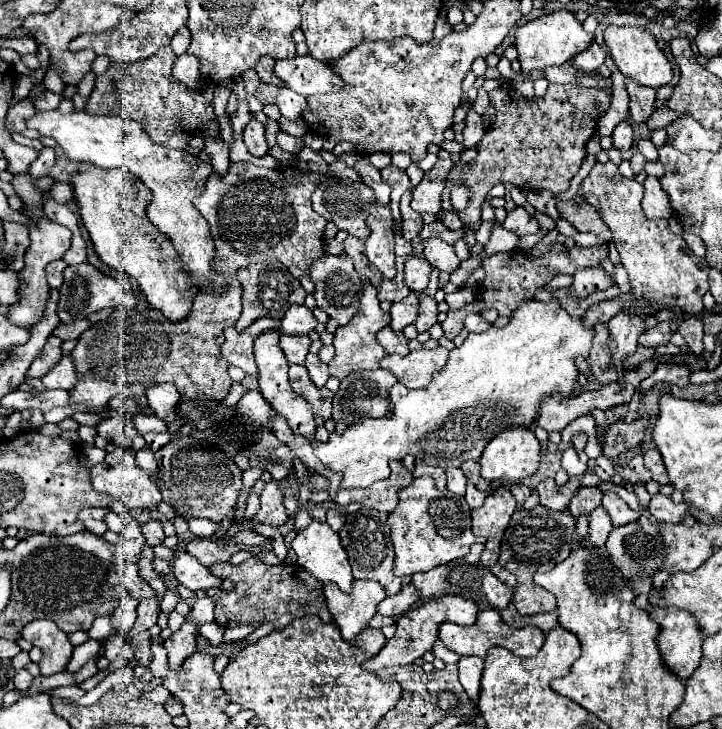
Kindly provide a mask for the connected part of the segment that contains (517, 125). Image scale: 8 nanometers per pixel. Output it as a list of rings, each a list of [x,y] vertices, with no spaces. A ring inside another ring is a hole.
[[[578,83],[548,85],[544,97],[524,99],[514,85],[500,85],[490,91],[490,101],[496,109],[492,125],[476,145],[476,159],[468,165],[454,165],[442,191],[442,209],[454,211],[450,203],[450,187],[464,179],[472,187],[468,207],[458,211],[464,225],[480,221],[480,209],[492,185],[512,181],[520,189],[548,189],[562,193],[570,187],[570,179],[578,173],[586,159],[586,143],[596,133],[602,115],[608,111],[612,93],[600,87],[580,87]]]

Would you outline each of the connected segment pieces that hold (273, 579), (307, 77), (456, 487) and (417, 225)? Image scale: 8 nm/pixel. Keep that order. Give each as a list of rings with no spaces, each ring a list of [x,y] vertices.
[[[248,559],[240,565],[232,565],[232,563],[214,563],[210,565],[210,571],[220,577],[220,579],[228,579],[234,589],[232,591],[214,591],[212,597],[218,597],[216,601],[216,623],[224,625],[224,627],[236,627],[242,623],[264,623],[270,621],[274,623],[276,629],[286,627],[290,621],[294,621],[296,617],[304,617],[304,615],[318,615],[320,609],[326,609],[324,603],[324,593],[322,593],[322,583],[308,575],[308,571],[304,571],[298,565],[266,565],[260,559]]]
[[[310,55],[306,57],[292,57],[292,59],[278,59],[274,67],[274,75],[292,91],[300,95],[318,95],[340,91],[344,81],[338,75],[328,71],[328,63],[316,61]]]
[[[448,469],[448,491],[454,495],[464,495],[466,491],[466,477],[462,473],[462,469]]]
[[[406,191],[400,199],[400,213],[402,213],[402,235],[404,239],[412,239],[420,233],[424,221],[420,217],[420,213],[416,213],[412,207],[410,207],[410,197],[412,197],[412,191]]]

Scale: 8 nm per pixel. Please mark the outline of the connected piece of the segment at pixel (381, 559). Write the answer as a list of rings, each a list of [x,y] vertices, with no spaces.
[[[382,511],[350,513],[346,515],[346,523],[340,529],[340,539],[342,539],[344,551],[348,553],[354,579],[374,579],[384,587],[388,595],[396,595],[404,585],[410,583],[410,579],[392,575],[394,549],[392,549],[392,537],[390,537],[390,527],[386,523],[386,517],[388,515]]]

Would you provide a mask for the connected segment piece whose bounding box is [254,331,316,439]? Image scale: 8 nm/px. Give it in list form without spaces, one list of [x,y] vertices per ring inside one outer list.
[[[264,331],[254,341],[254,357],[256,357],[256,365],[258,365],[258,385],[260,385],[258,389],[260,389],[262,397],[274,407],[274,411],[278,411],[280,415],[284,415],[288,419],[288,425],[294,433],[312,439],[314,431],[316,431],[312,407],[304,397],[300,397],[298,393],[292,391],[290,381],[288,381],[288,361],[284,357],[284,351],[278,345],[278,339],[280,339],[280,331]]]

